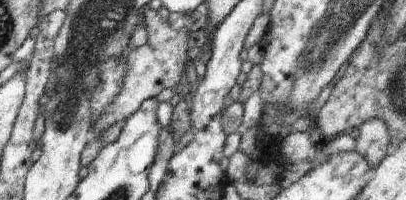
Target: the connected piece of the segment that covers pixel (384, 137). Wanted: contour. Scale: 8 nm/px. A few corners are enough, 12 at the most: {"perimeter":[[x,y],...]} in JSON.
{"perimeter":[[386,122],[358,129],[355,150],[375,168],[390,151]]}

